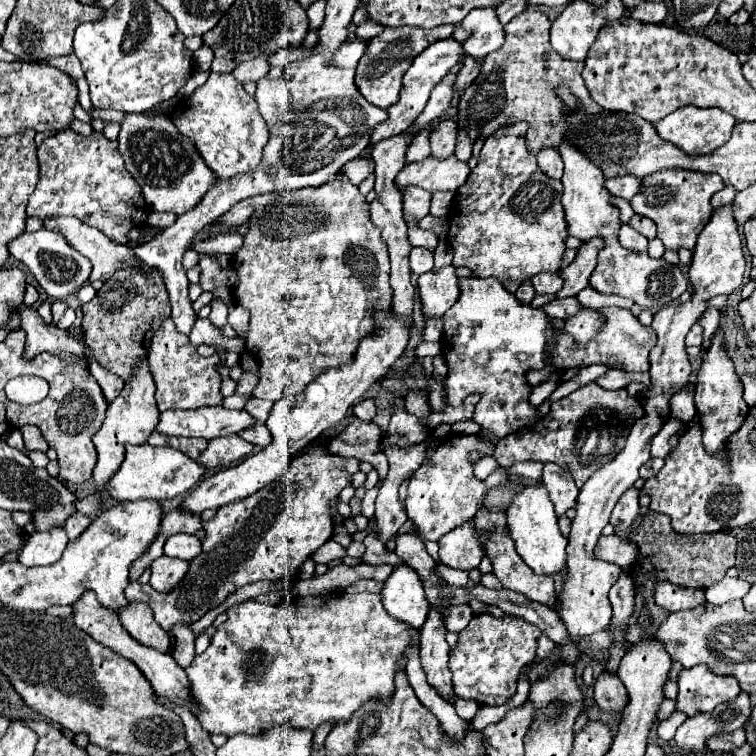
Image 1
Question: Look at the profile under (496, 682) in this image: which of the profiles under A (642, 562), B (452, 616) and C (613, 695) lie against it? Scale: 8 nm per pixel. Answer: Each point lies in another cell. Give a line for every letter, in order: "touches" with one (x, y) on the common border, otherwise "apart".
A: apart
B: touches (467, 623)
C: apart

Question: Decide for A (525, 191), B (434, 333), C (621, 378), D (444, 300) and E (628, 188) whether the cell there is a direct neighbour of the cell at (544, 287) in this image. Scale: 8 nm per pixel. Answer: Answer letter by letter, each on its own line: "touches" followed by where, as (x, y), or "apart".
A: touches (544, 271)
B: apart
C: apart
D: apart
E: apart

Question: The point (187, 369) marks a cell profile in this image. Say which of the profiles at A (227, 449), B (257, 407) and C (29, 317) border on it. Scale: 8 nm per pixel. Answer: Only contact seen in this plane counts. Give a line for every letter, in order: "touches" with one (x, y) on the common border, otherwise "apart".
A: apart
B: apart
C: apart

